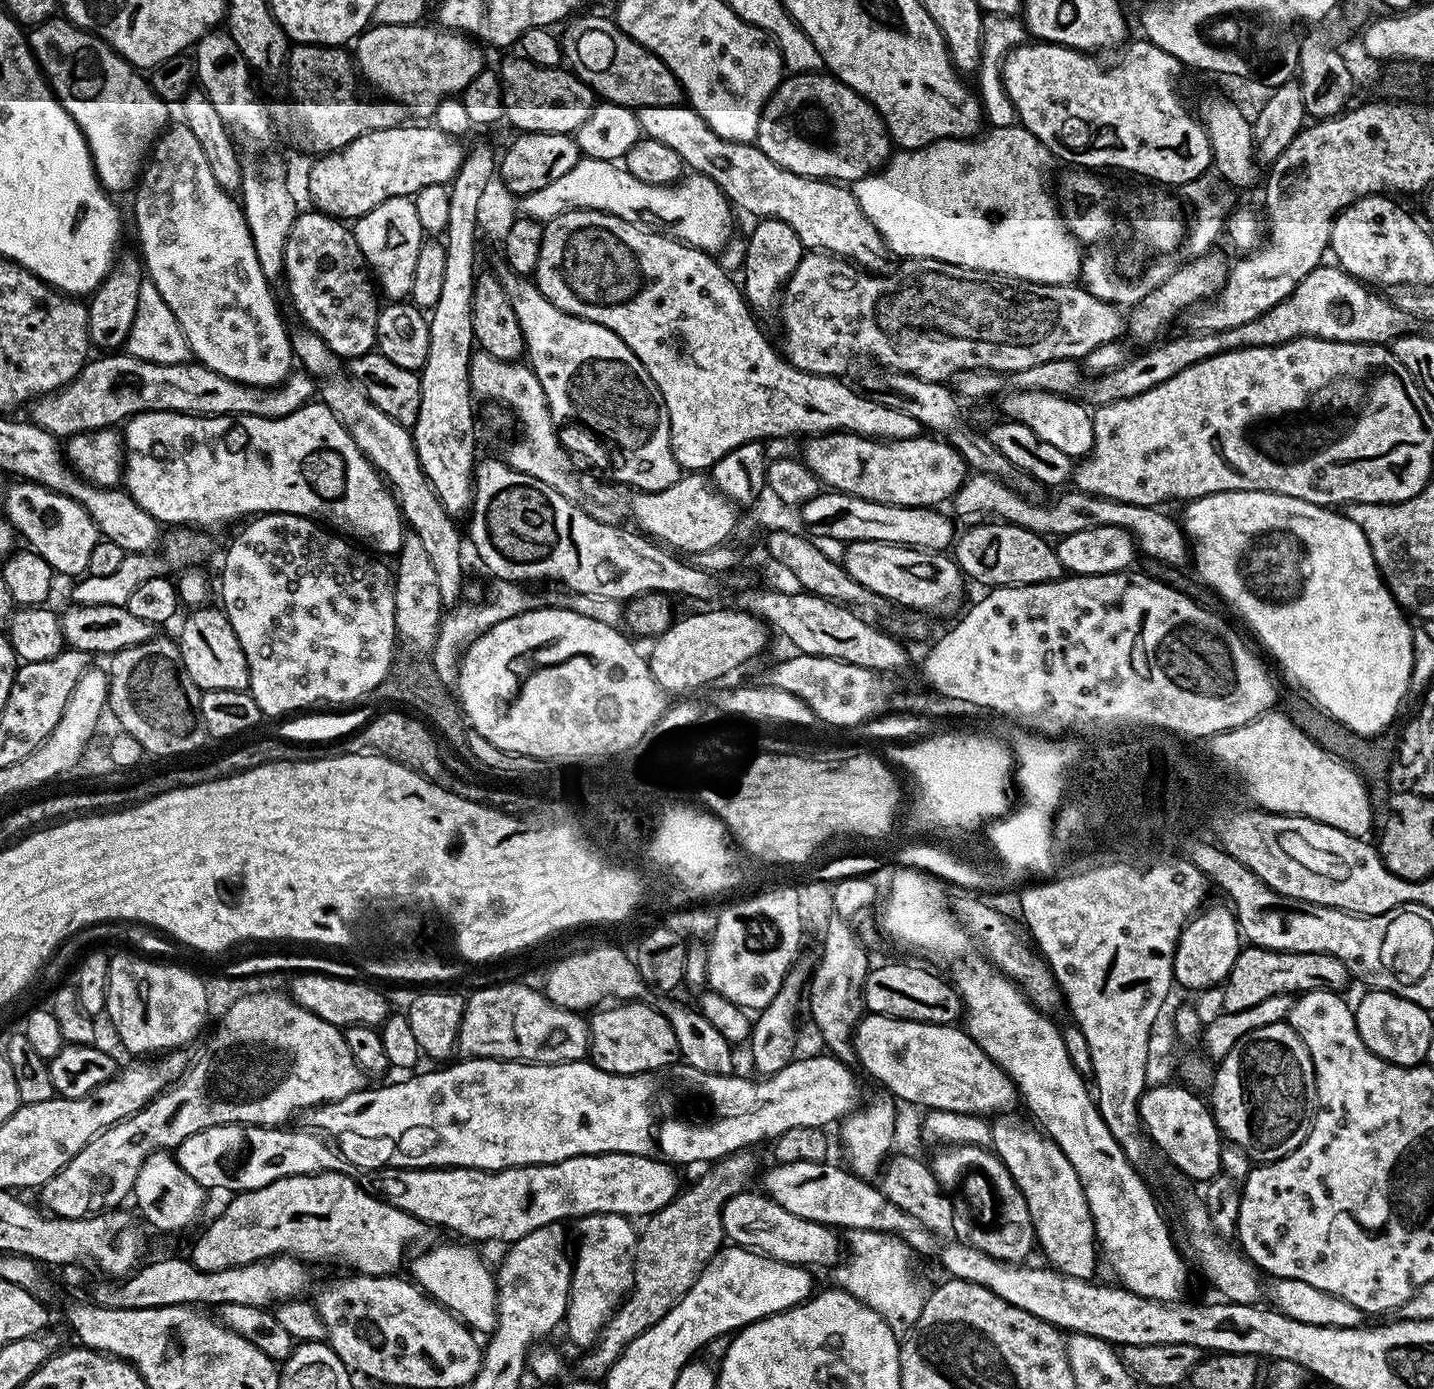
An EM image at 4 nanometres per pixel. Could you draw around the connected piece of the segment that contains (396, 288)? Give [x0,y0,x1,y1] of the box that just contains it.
[354,196,426,301]

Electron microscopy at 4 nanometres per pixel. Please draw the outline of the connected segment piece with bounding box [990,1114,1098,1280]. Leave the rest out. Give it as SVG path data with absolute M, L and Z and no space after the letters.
M1000 1114L991 1121L992 1143L991 1151L996 1153L1018 1186L1018 1190L1026 1198L1026 1206L1030 1210L1032 1225L1036 1227L1036 1242L1039 1251L1044 1251L1044 1256L1049 1265L1070 1278L1092 1280L1096 1272L1096 1252L1098 1256L1098 1241L1096 1227L1090 1214L1090 1206L1086 1202L1086 1194L1074 1166L1070 1166L1070 1158L1062 1154L1062 1150L1039 1127L1024 1128L1020 1120L1011 1120L1008 1114Z

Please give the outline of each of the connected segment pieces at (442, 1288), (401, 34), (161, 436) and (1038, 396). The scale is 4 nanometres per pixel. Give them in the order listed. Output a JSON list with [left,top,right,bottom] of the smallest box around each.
[[411,1242,496,1333],[354,23,485,118],[122,402,406,554],[1000,391,1093,458]]

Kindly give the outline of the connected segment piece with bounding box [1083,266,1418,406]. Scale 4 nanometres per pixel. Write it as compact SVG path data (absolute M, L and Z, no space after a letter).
M1321 266L1313 270L1285 300L1266 310L1266 314L1254 318L1254 322L1246 322L1221 332L1193 331L1188 334L1192 336L1180 336L1177 340L1165 339L1145 347L1137 356L1135 353L1127 363L1118 366L1118 370L1092 376L1084 388L1083 399L1092 406L1122 402L1122 398L1134 398L1146 390L1154 390L1154 386L1162 386L1166 378L1174 378L1178 370L1186 370L1186 366L1194 366L1194 362L1202 362L1214 354L1239 348L1285 344L1300 336L1355 344L1387 345L1399 336L1417 331L1417 317L1393 304L1385 295L1378 296L1374 293L1377 291L1371 290L1343 268L1331 267Z

